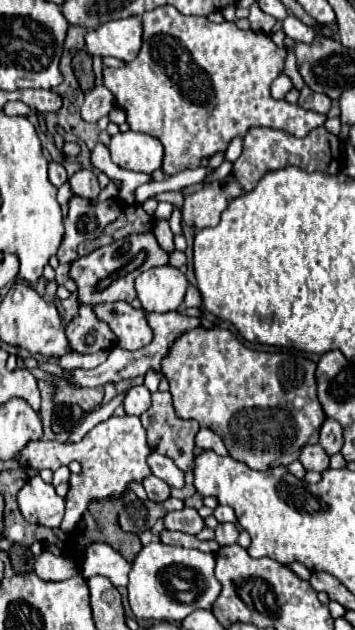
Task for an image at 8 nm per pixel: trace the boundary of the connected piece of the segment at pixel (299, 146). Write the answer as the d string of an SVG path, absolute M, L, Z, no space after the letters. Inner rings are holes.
M251 127L243 139L243 153L233 165L233 175L237 177L237 181L241 183L241 187L245 191L251 191L269 169L297 165L297 167L305 169L307 173L327 171L331 161L337 159L337 151L339 151L339 139L335 135L331 135L325 127L313 129L303 139L293 137L279 129L271 129L271 127Z

